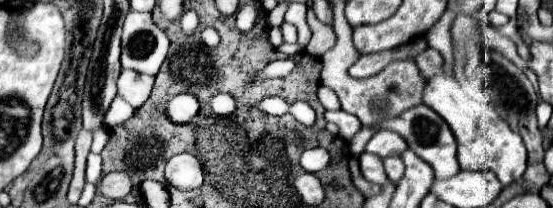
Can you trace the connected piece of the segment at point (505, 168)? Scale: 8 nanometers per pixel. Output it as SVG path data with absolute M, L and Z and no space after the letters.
M427 48L415 55L415 63L419 67L419 73L423 75L425 89L423 89L423 103L431 107L443 121L451 127L455 139L457 139L457 161L459 167L465 171L481 171L491 169L495 171L497 179L503 185L509 185L525 173L527 167L527 151L523 141L517 133L507 127L507 123L499 117L499 113L493 109L491 103L479 103L471 101L469 95L465 95L459 87L459 83L449 77L443 71L443 57L437 49Z

